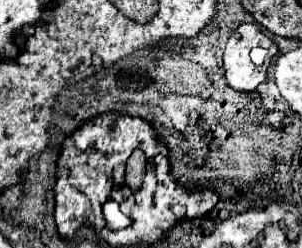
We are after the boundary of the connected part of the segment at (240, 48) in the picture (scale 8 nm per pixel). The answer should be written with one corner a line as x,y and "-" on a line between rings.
243,23
243,25
239,25
231,33
231,37
227,41
227,47
225,47
225,55
223,55
225,71
227,71
225,77
227,77
229,87
233,87
237,91
243,91
243,93
255,91
255,87
265,81
267,67
269,67
271,57
275,53
277,53
275,41
271,41
267,35
263,35
255,23

